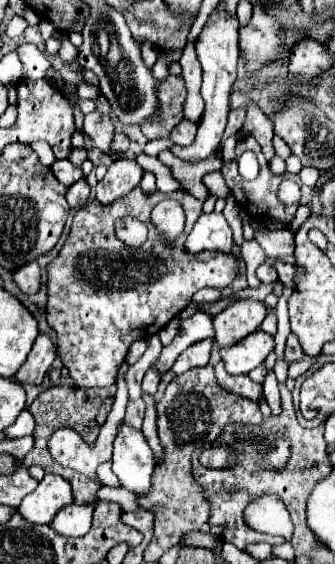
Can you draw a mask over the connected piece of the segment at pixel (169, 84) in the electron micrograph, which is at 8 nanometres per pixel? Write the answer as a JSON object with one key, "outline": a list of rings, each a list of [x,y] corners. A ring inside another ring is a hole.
{"outline":[[[168,75],[166,79],[156,79],[156,93],[158,93],[158,113],[150,117],[150,121],[142,121],[140,129],[148,139],[168,137],[170,131],[182,119],[182,103],[186,99],[186,87],[182,77]]]}

